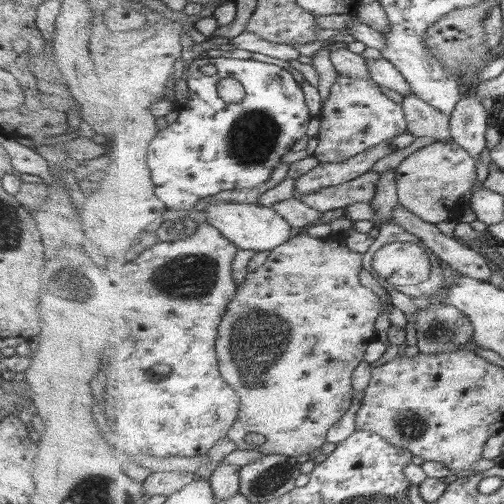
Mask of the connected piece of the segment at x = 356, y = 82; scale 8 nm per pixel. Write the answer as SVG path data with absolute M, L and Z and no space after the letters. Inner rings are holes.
M340 75L331 92L322 103L319 144L314 158L322 162L345 162L372 147L391 141L399 134L408 132L408 122L402 103L393 102L381 92L381 86L373 80Z

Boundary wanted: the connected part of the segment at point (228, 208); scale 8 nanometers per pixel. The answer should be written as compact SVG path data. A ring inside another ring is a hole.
M211 199L205 208L200 207L206 213L206 220L213 226L216 226L231 242L235 243L240 249L272 251L274 248L285 244L295 234L295 228L287 222L273 207L266 207L259 203L240 203L226 201L225 199Z

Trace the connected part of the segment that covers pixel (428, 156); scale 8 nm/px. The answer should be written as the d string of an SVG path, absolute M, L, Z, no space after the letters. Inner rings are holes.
M435 141L409 155L395 169L399 202L433 224L443 219L458 219L466 205L459 203L459 196L472 190L477 183L477 160L454 141Z

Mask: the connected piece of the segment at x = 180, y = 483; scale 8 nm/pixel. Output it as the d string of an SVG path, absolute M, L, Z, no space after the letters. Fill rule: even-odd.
M154 472L146 478L142 488L146 497L161 495L169 498L173 494L183 491L185 486L193 483L195 480L193 472Z

